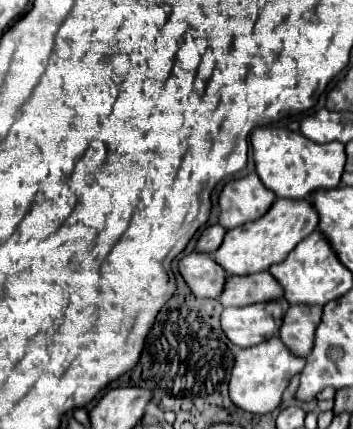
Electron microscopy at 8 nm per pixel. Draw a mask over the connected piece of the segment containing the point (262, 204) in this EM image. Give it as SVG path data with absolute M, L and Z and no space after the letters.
M250 173L242 179L232 179L222 187L218 197L218 223L224 229L232 229L242 223L260 219L270 209L274 199L276 195L262 185L256 173Z

